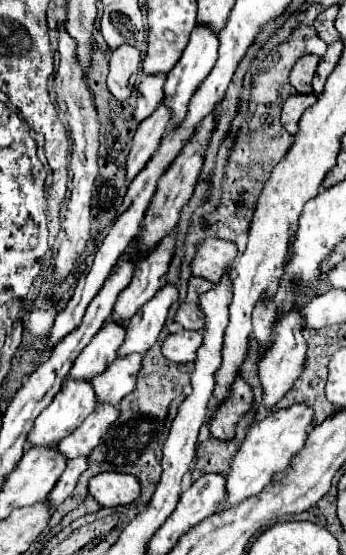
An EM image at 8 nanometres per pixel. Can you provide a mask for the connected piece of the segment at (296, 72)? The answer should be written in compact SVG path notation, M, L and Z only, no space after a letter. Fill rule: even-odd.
M303 55L301 59L297 59L297 63L289 73L289 81L297 89L297 93L313 93L311 79L315 75L317 63L319 63L317 55Z

